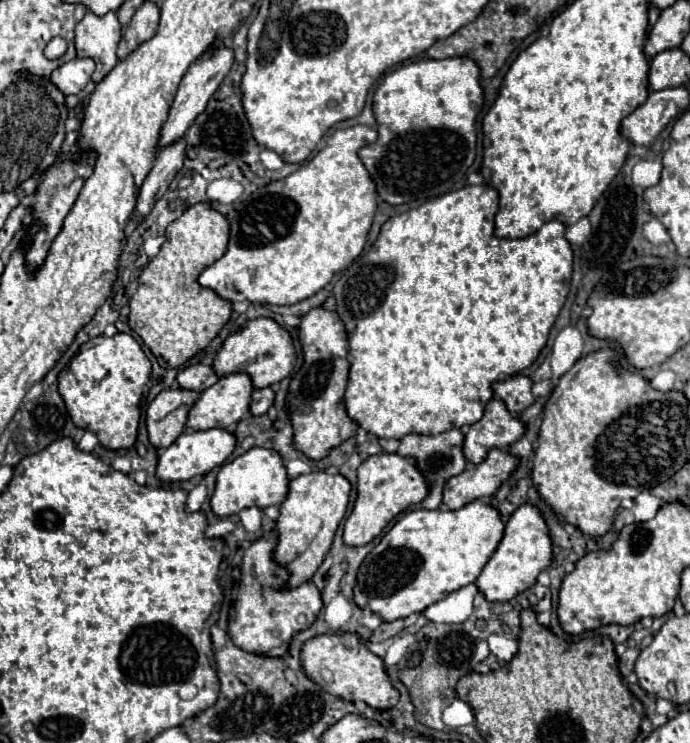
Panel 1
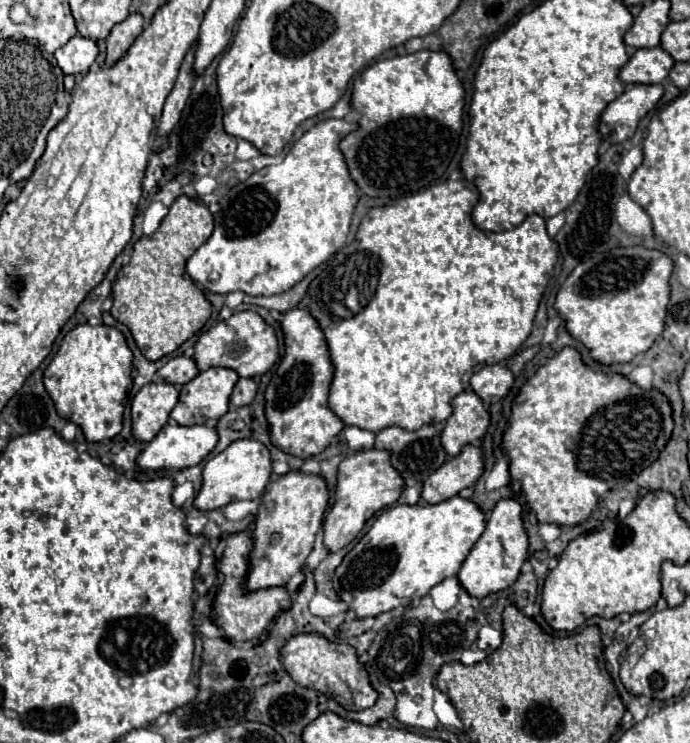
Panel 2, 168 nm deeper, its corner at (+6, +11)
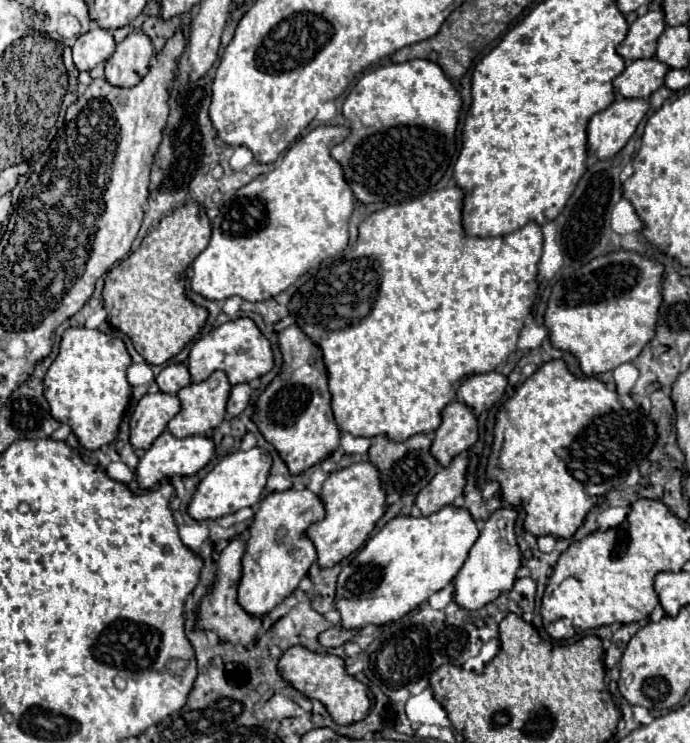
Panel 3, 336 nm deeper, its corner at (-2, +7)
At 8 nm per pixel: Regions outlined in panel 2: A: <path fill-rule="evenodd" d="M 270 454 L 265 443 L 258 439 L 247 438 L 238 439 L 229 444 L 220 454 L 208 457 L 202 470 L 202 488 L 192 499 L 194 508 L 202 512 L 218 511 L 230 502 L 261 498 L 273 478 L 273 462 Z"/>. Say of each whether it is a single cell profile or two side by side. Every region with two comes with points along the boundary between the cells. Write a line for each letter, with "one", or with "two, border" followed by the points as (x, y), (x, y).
A: one

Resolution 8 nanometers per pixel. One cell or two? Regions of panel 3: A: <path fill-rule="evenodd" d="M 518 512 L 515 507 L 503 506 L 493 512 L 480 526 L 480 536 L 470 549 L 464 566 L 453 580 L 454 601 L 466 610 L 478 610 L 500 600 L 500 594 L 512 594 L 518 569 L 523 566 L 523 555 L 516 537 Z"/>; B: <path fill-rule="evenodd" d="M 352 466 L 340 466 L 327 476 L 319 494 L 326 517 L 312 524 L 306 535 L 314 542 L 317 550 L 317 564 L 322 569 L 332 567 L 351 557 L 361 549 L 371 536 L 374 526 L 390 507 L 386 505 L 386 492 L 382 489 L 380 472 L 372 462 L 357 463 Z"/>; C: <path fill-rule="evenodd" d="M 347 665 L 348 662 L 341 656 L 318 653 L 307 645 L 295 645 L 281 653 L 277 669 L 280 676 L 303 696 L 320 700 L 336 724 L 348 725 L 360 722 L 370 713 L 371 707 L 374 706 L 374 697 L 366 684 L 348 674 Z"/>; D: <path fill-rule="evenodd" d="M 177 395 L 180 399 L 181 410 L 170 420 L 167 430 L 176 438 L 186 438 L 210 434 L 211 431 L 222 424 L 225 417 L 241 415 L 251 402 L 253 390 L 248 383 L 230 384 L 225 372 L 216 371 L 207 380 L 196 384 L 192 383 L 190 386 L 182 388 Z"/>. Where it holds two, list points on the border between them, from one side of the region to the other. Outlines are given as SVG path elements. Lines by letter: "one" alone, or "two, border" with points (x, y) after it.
A: one
B: one
C: one
D: two, border (233, 385), (225, 406), (228, 415)

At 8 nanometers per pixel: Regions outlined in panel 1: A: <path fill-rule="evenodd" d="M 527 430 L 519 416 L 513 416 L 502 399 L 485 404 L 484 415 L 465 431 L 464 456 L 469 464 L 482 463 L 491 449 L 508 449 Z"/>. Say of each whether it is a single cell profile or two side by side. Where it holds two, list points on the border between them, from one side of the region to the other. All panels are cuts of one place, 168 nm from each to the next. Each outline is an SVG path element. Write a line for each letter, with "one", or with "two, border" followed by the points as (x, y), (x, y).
A: one

